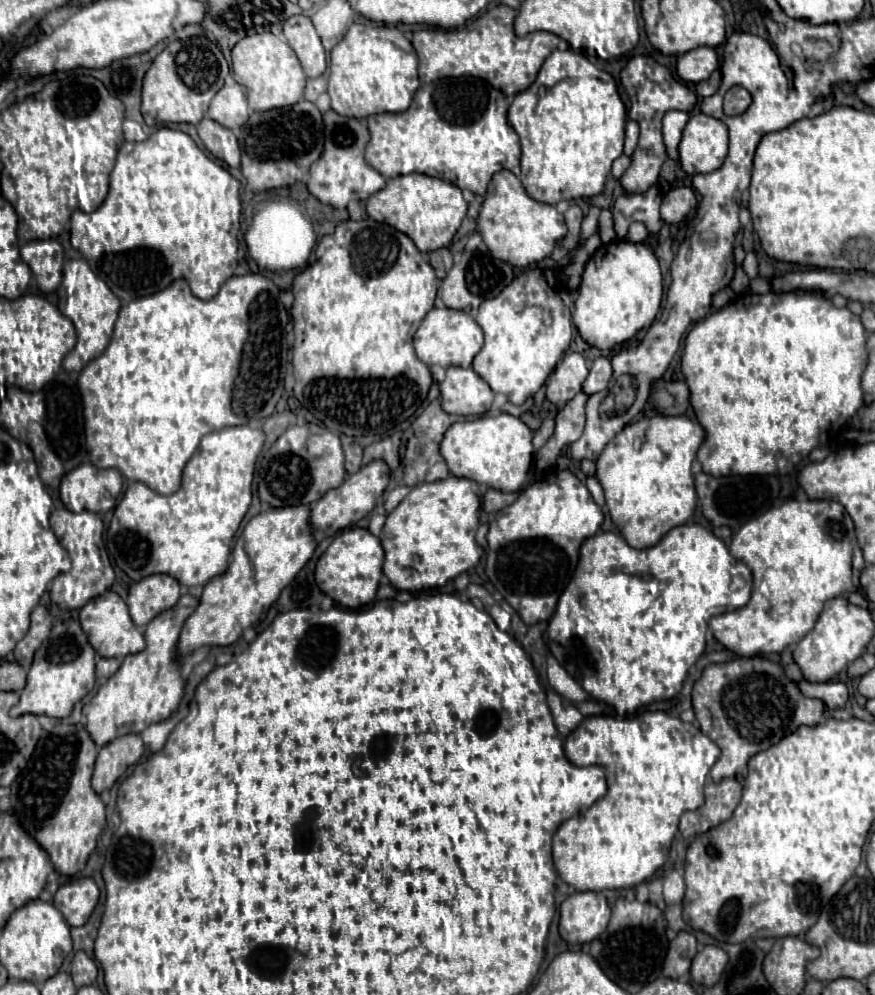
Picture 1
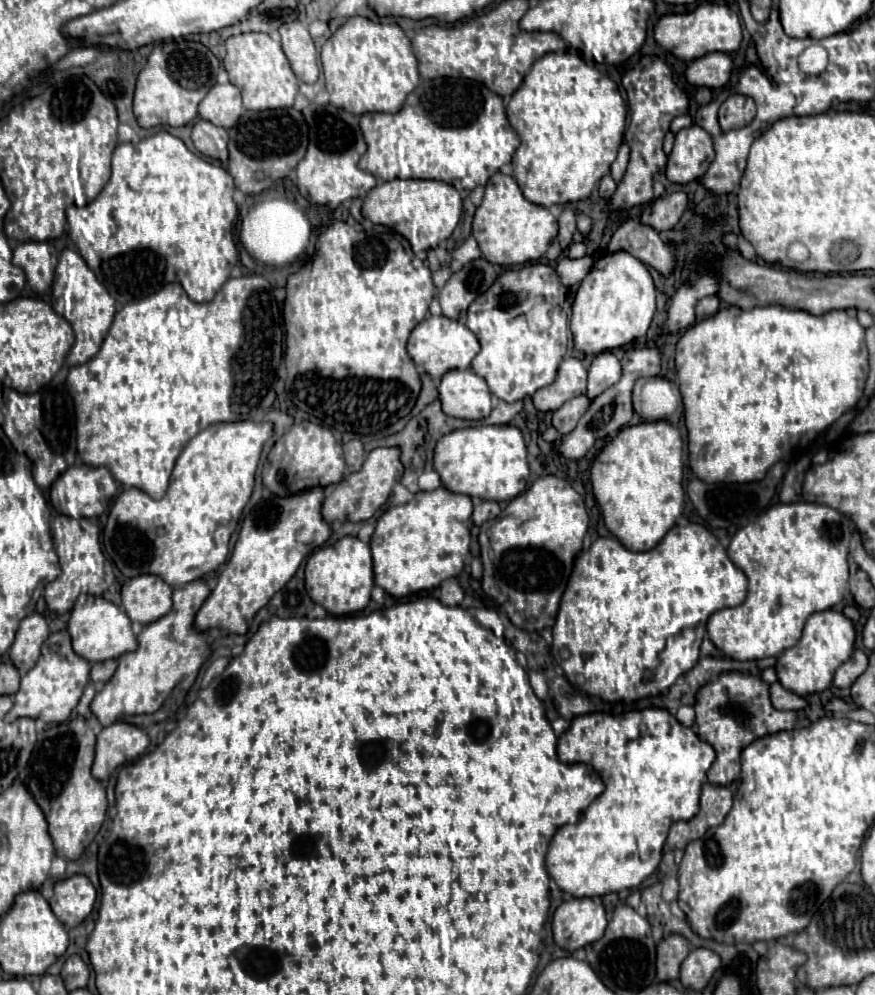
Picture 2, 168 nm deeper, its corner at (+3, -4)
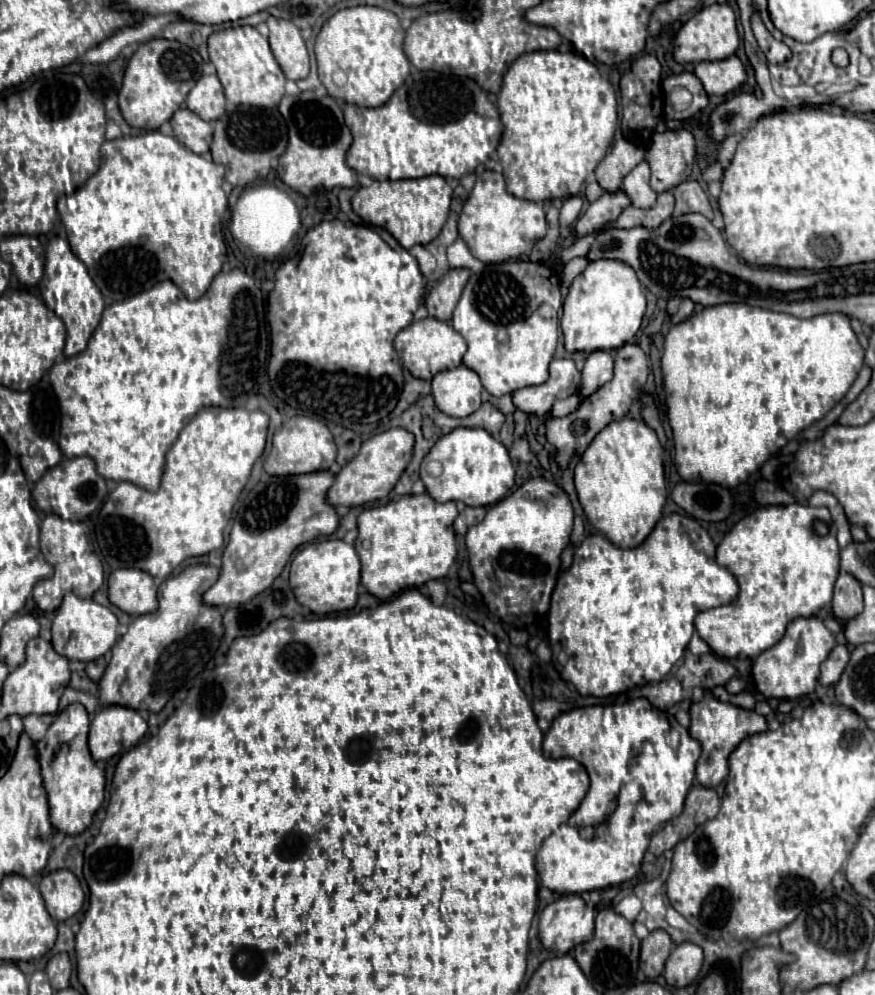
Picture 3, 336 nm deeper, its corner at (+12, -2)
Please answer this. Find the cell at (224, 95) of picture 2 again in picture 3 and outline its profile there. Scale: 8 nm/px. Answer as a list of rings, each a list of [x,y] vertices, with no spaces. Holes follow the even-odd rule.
[[[201,76],[185,102],[191,112],[207,122],[219,120],[225,114],[225,104],[225,92],[217,76]]]

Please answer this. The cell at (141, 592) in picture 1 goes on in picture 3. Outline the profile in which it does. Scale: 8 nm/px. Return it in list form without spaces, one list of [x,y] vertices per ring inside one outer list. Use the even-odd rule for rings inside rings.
[[[121,568],[109,576],[107,584],[109,600],[119,610],[131,616],[149,614],[157,610],[157,586],[147,572]]]

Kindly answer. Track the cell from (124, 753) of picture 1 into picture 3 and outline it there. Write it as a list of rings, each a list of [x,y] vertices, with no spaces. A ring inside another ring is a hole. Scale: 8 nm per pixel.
[[[103,706],[101,712],[95,716],[95,720],[91,722],[91,732],[89,732],[91,756],[95,762],[109,760],[119,752],[131,750],[131,746],[135,746],[145,736],[145,732],[147,732],[147,722],[135,710],[123,706]]]

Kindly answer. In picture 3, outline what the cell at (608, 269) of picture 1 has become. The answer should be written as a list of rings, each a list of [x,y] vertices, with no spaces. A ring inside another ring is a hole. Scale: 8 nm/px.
[[[609,258],[589,262],[585,272],[569,286],[569,294],[563,302],[561,328],[565,350],[591,354],[595,350],[621,348],[635,338],[645,314],[645,304],[645,288],[631,266]]]

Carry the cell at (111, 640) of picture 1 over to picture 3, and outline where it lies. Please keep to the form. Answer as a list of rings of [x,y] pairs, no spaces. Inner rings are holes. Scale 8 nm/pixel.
[[[69,592],[65,594],[57,610],[57,616],[53,620],[53,626],[51,626],[53,640],[51,642],[55,646],[55,652],[63,654],[65,658],[79,660],[79,662],[91,662],[91,660],[101,658],[107,650],[113,648],[113,644],[117,642],[117,626],[119,626],[119,620],[109,608],[97,604],[91,598],[79,598],[73,592]]]

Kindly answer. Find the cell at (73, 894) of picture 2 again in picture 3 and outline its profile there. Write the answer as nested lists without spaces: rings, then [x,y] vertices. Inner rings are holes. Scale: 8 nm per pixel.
[[[57,870],[43,876],[39,890],[51,918],[59,922],[75,916],[85,902],[81,884],[69,870]]]

